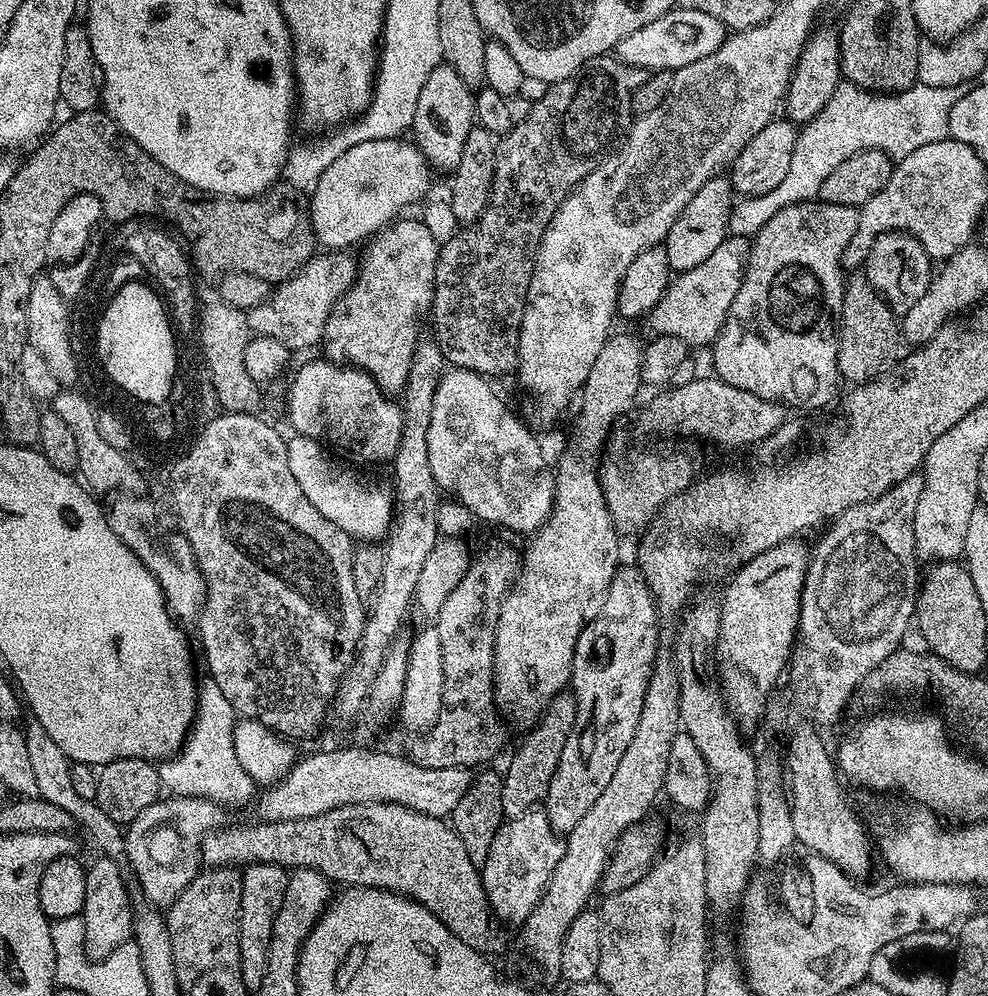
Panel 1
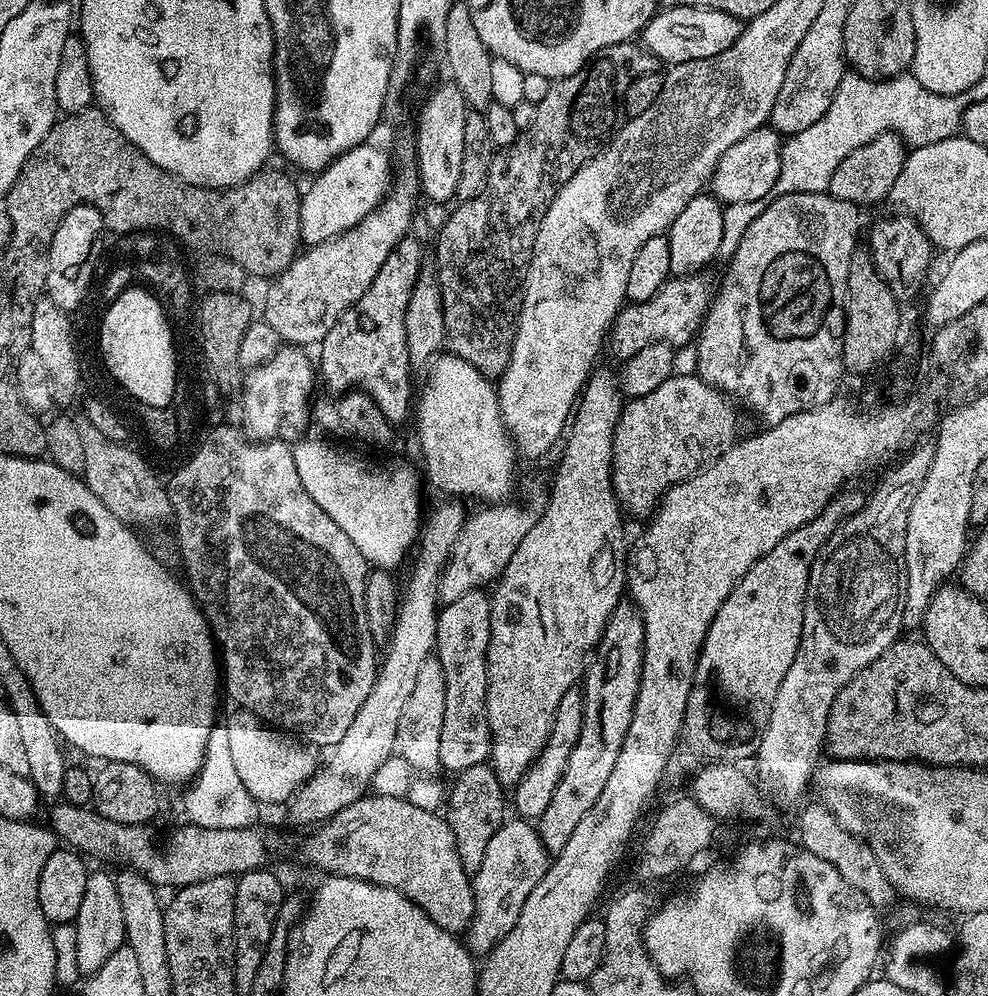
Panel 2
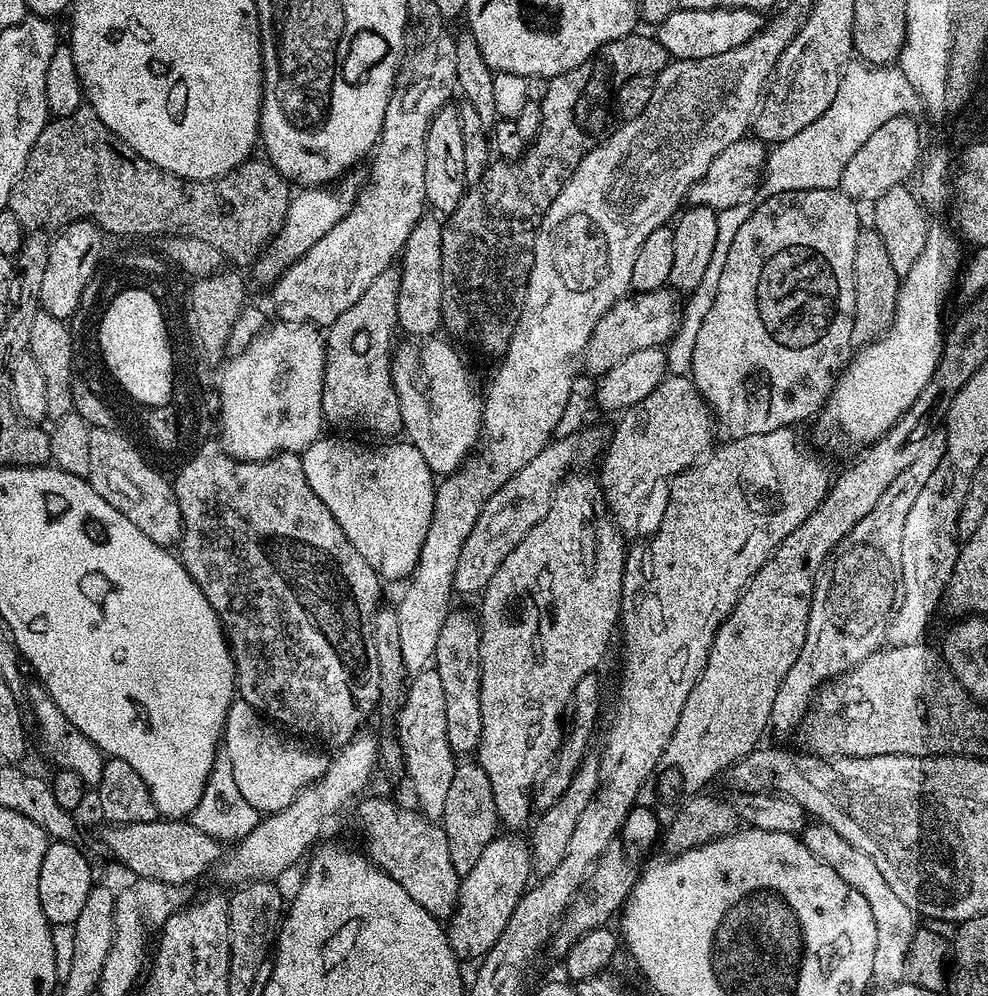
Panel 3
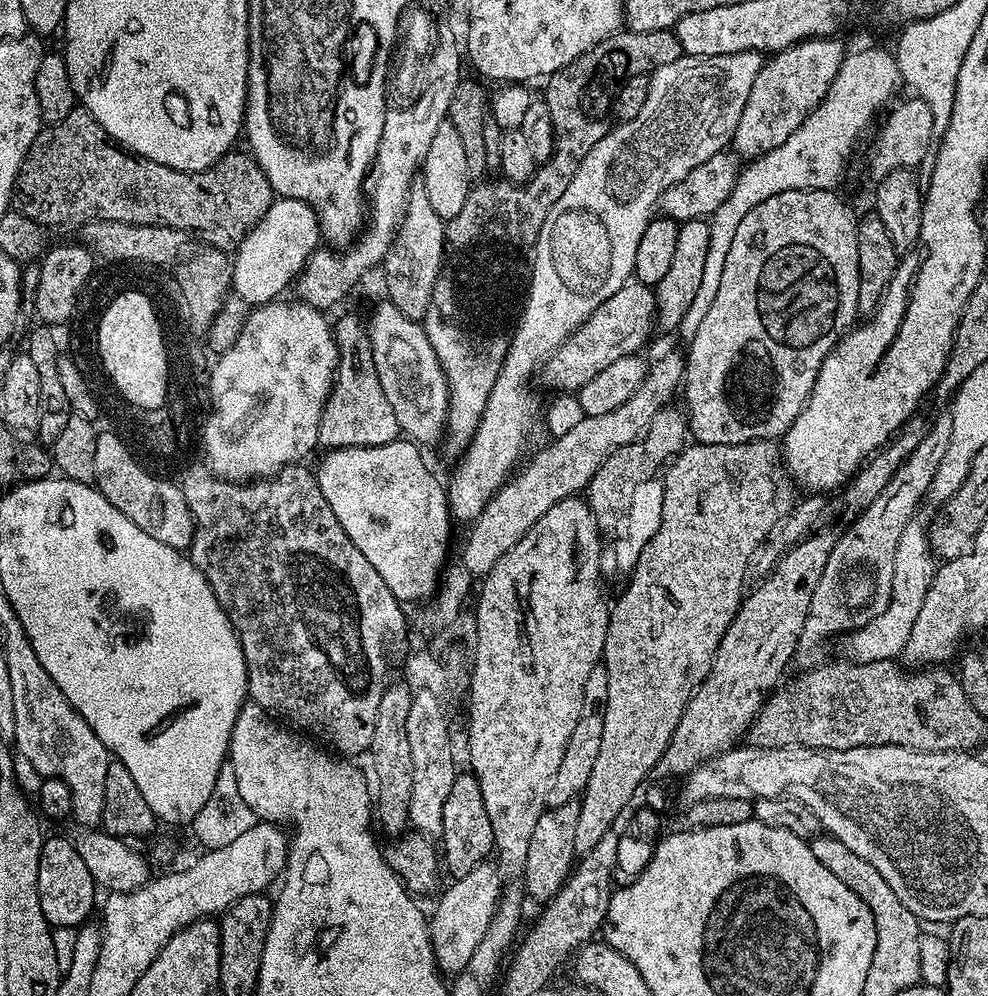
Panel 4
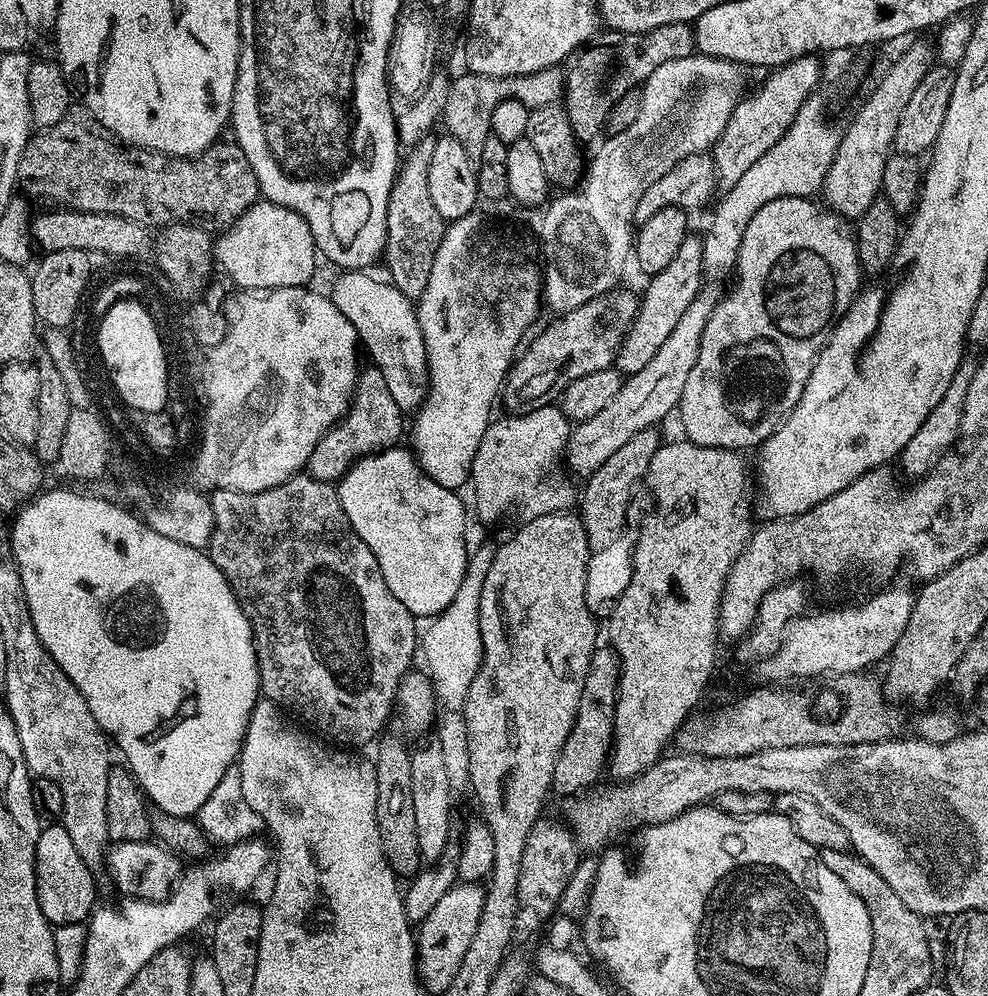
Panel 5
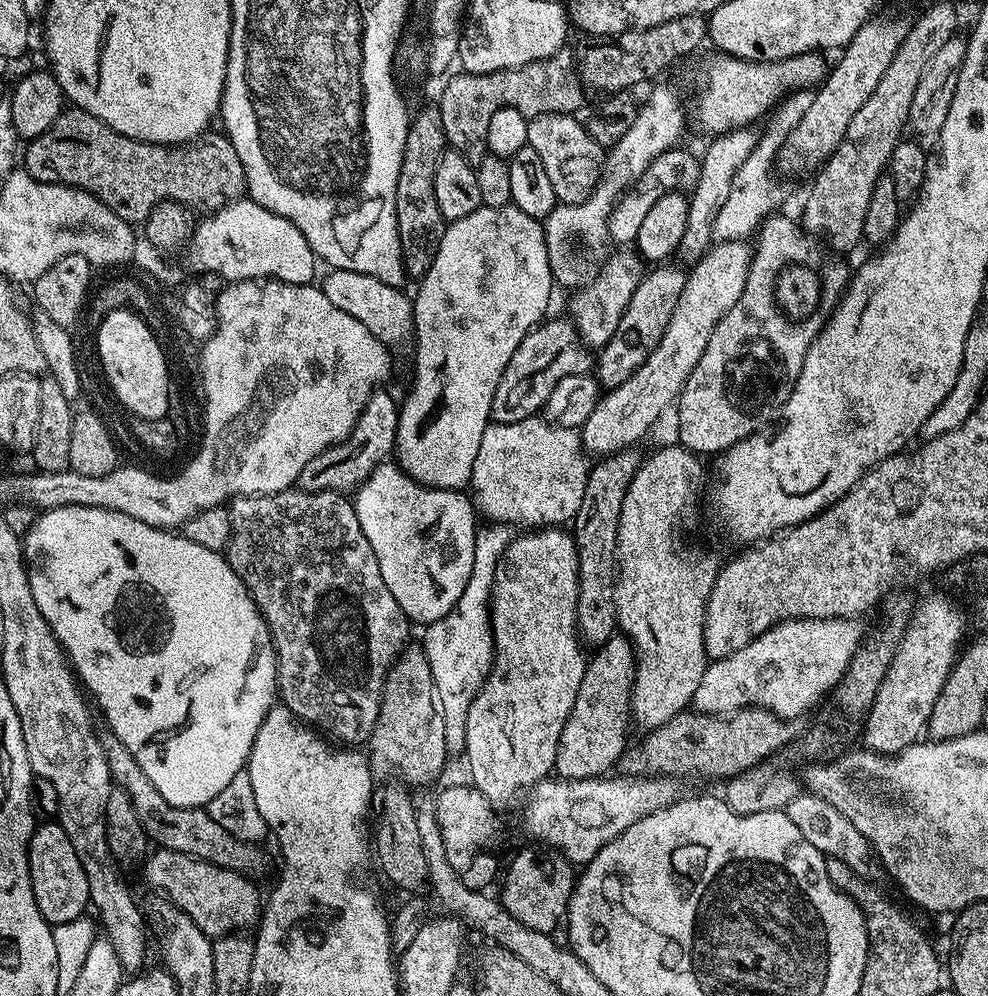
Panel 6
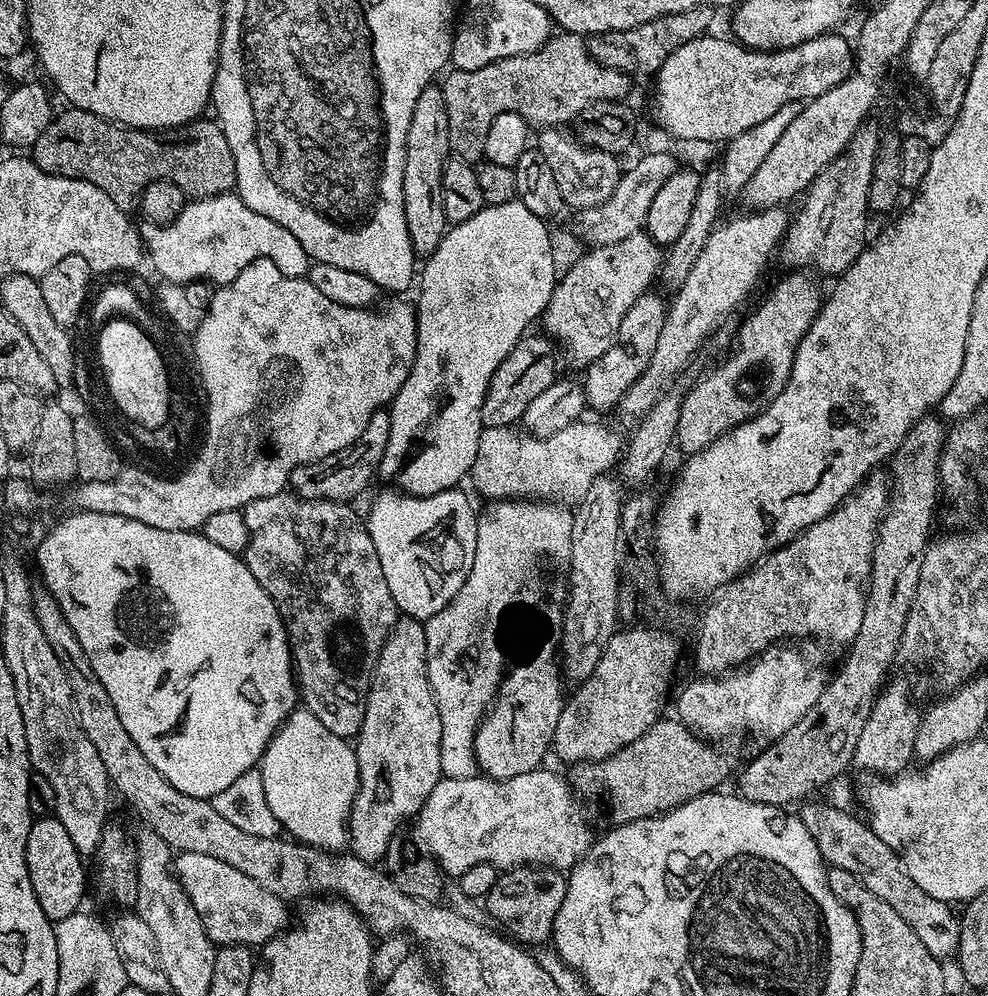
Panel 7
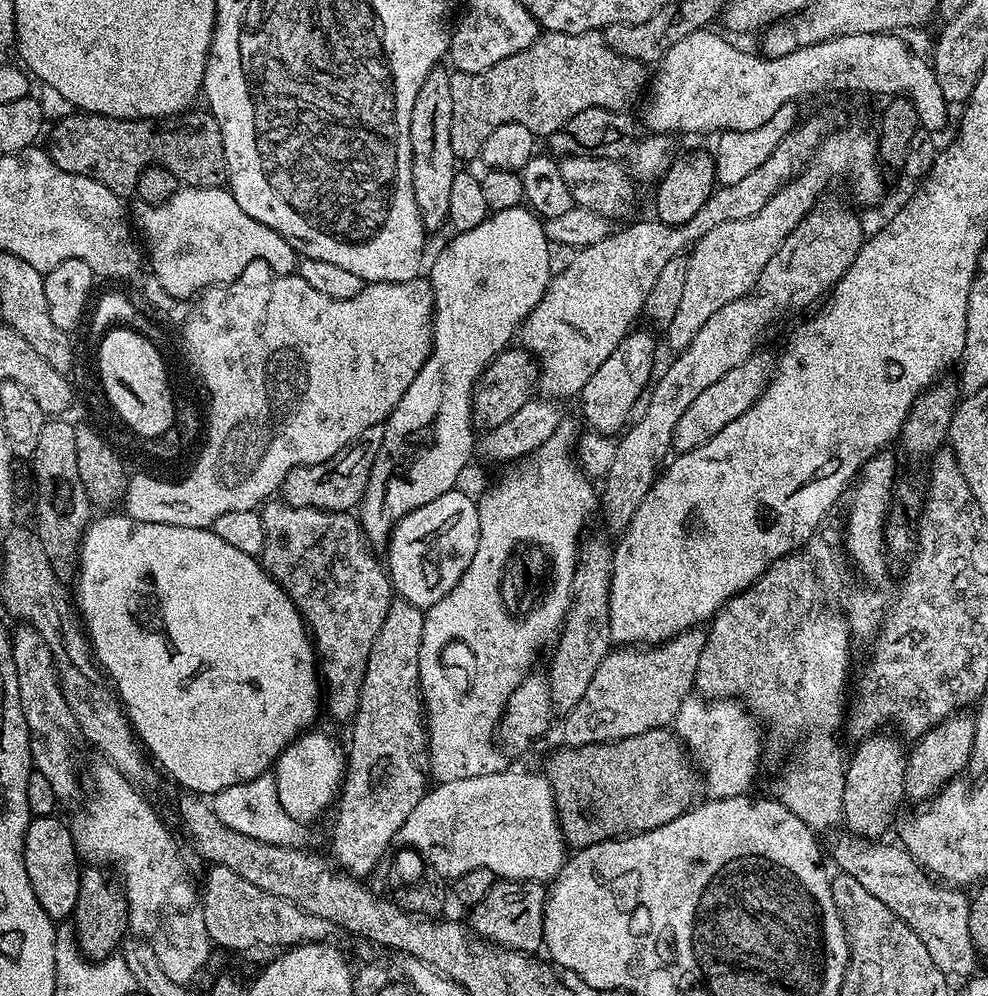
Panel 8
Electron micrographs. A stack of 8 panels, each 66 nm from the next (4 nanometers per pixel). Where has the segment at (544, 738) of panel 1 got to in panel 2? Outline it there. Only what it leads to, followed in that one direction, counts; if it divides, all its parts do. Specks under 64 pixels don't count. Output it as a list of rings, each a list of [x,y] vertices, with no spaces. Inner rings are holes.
[[[579,687],[566,690],[562,694],[562,702],[558,702],[556,713],[552,719],[552,729],[544,748],[536,758],[535,765],[522,774],[522,778],[511,789],[510,804],[516,807],[515,815],[529,822],[539,821],[540,815],[550,806],[550,797],[554,794],[558,782],[562,782],[562,774],[566,770],[566,762],[570,762],[570,750],[574,750],[574,742],[578,742],[578,734],[582,734],[582,712],[584,710],[584,694]]]

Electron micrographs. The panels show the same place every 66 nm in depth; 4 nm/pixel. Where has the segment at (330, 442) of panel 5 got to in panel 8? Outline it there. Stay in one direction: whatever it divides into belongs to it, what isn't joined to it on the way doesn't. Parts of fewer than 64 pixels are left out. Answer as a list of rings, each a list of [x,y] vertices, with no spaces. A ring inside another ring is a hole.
[[[375,424],[370,426],[370,430],[362,430],[362,434],[358,434],[354,442],[338,450],[334,458],[321,464],[311,464],[290,470],[290,474],[286,474],[282,482],[279,495],[285,504],[295,508],[321,508],[327,512],[352,512],[364,499],[370,470],[382,446],[383,437],[383,424]]]

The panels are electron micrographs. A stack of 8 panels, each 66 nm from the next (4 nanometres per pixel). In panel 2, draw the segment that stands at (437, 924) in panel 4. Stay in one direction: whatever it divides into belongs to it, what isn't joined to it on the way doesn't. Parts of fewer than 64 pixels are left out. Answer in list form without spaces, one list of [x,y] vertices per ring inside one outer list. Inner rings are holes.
[[[523,818],[505,819],[486,845],[481,868],[472,876],[474,914],[466,929],[469,952],[487,954],[503,936],[514,930],[514,922],[518,922],[518,914],[522,914],[522,906],[526,898],[530,898],[530,890],[538,886],[549,863],[550,854],[540,841],[539,831]]]

